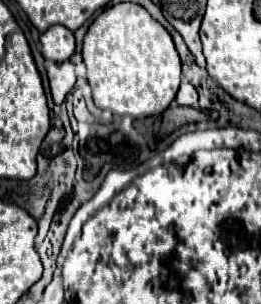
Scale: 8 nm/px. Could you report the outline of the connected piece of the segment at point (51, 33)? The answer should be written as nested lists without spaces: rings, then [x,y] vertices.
[[[52,25],[48,31],[42,33],[40,43],[42,55],[56,63],[70,59],[70,55],[74,53],[74,33],[64,25]]]

